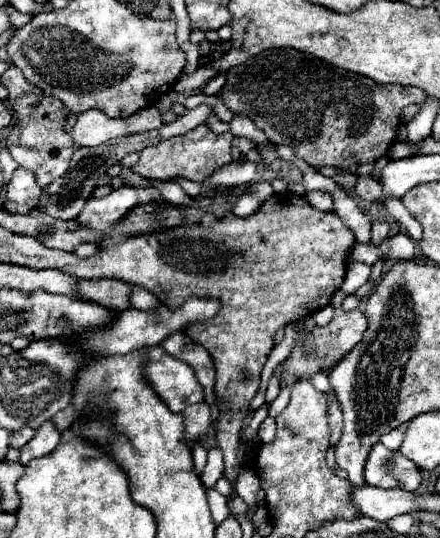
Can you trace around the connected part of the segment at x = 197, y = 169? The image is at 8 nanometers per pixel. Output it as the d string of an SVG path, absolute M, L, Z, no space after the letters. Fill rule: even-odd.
M201 123L195 129L187 131L185 135L171 137L167 141L161 141L161 143L155 143L155 145L149 145L147 149L143 149L137 171L143 177L157 179L157 181L171 179L175 175L185 177L189 181L205 181L213 171L235 161L233 153L231 153L231 141L233 141L233 133L219 135L219 133L213 133L205 123Z

